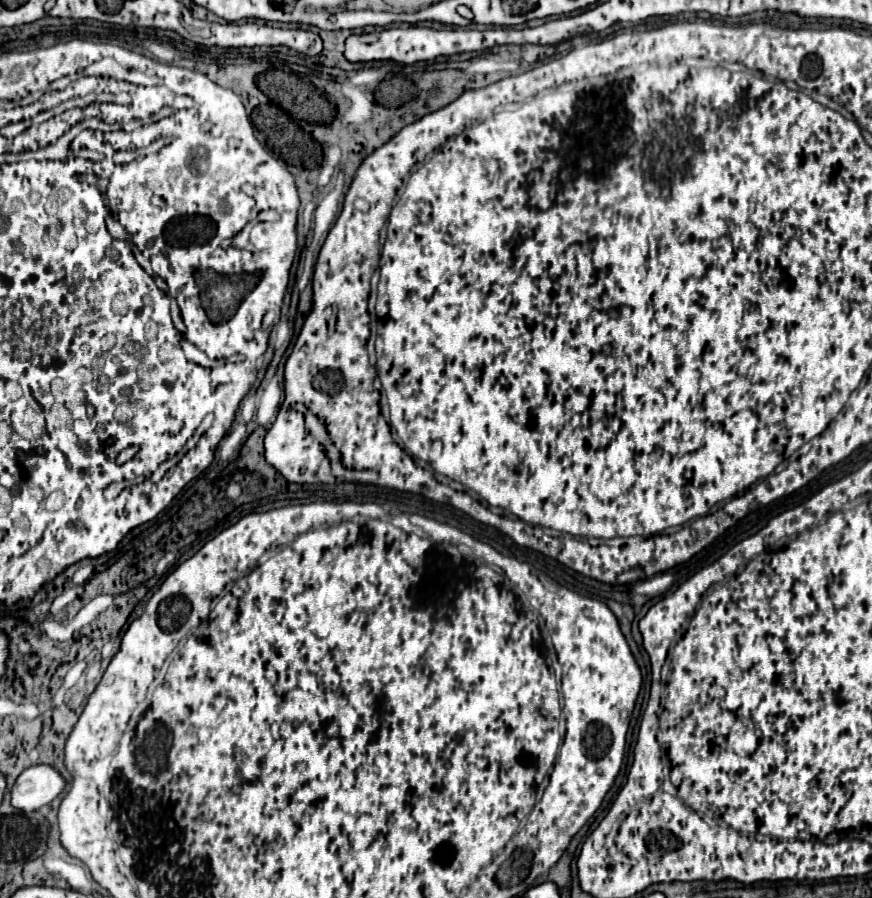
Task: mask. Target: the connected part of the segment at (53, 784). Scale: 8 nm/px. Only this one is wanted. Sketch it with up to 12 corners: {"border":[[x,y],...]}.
{"border":[[48,764],[26,768],[10,804],[34,812],[50,804],[64,778]]}

